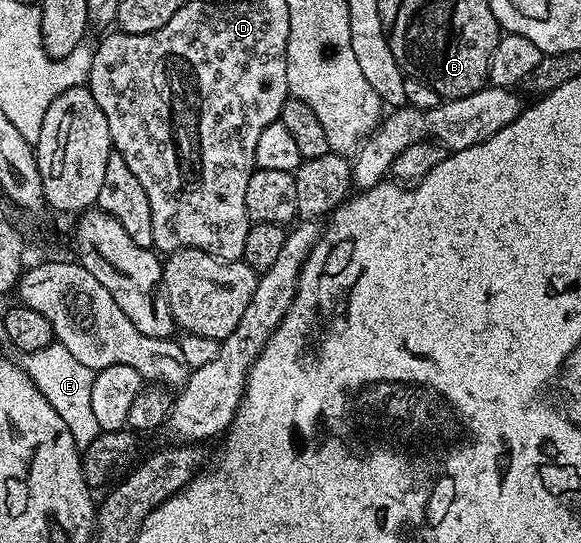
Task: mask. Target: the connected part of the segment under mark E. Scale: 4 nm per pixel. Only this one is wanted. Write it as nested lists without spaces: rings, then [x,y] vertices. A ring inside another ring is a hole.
[[[53,341],[40,351],[25,353],[20,359],[21,369],[27,374],[35,386],[42,391],[47,402],[54,407],[54,411],[62,416],[74,435],[75,443],[81,449],[89,446],[90,443],[100,434],[98,419],[91,410],[91,388],[95,370],[83,366],[60,342]]]

